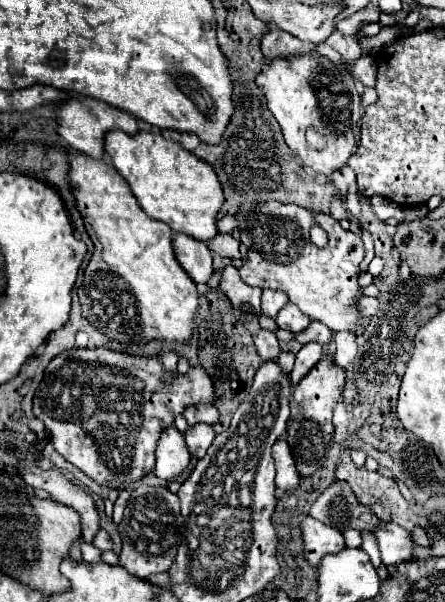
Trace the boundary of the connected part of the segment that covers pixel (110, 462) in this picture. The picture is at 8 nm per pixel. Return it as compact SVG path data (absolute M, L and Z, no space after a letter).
M73 347L51 359L45 377L33 397L33 415L45 423L51 443L59 455L81 469L87 477L109 489L123 489L155 467L155 447L163 429L173 425L173 419L187 405L213 403L215 389L203 367L191 367L185 375L169 373L161 367L159 355L137 357L109 347Z

